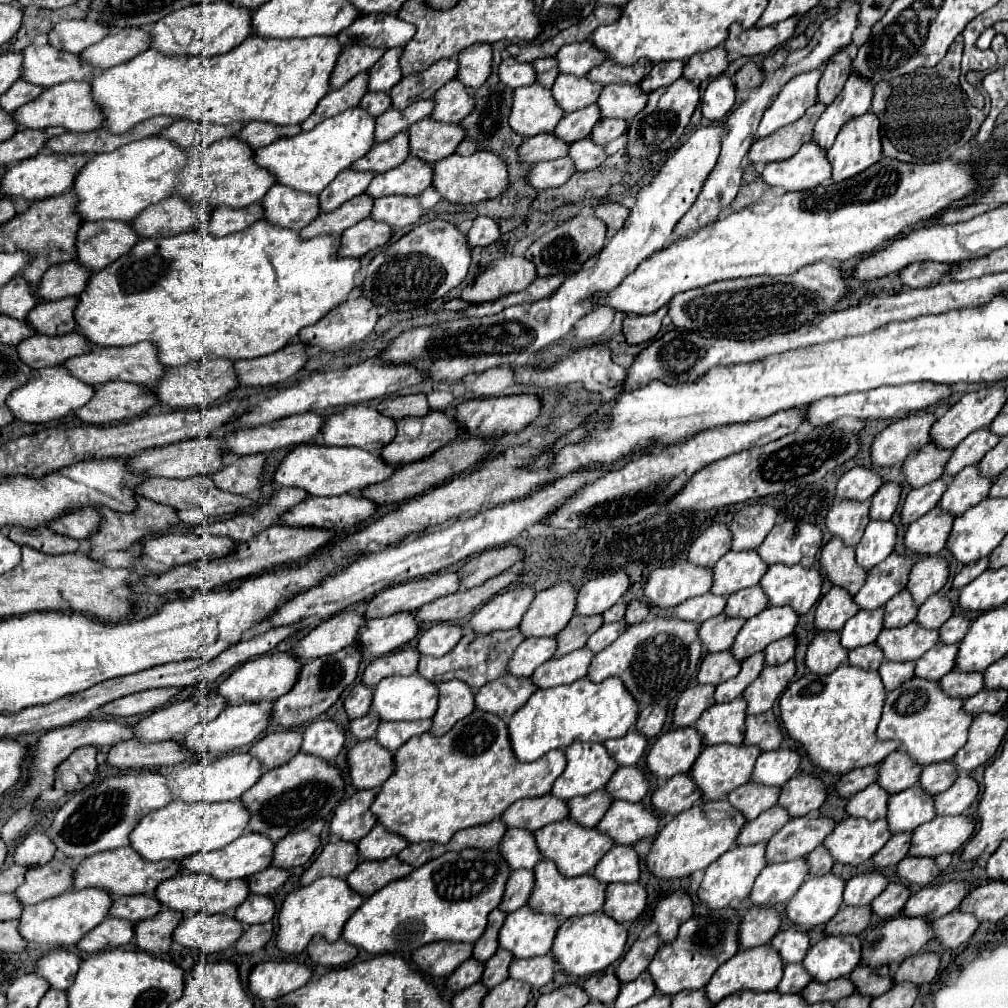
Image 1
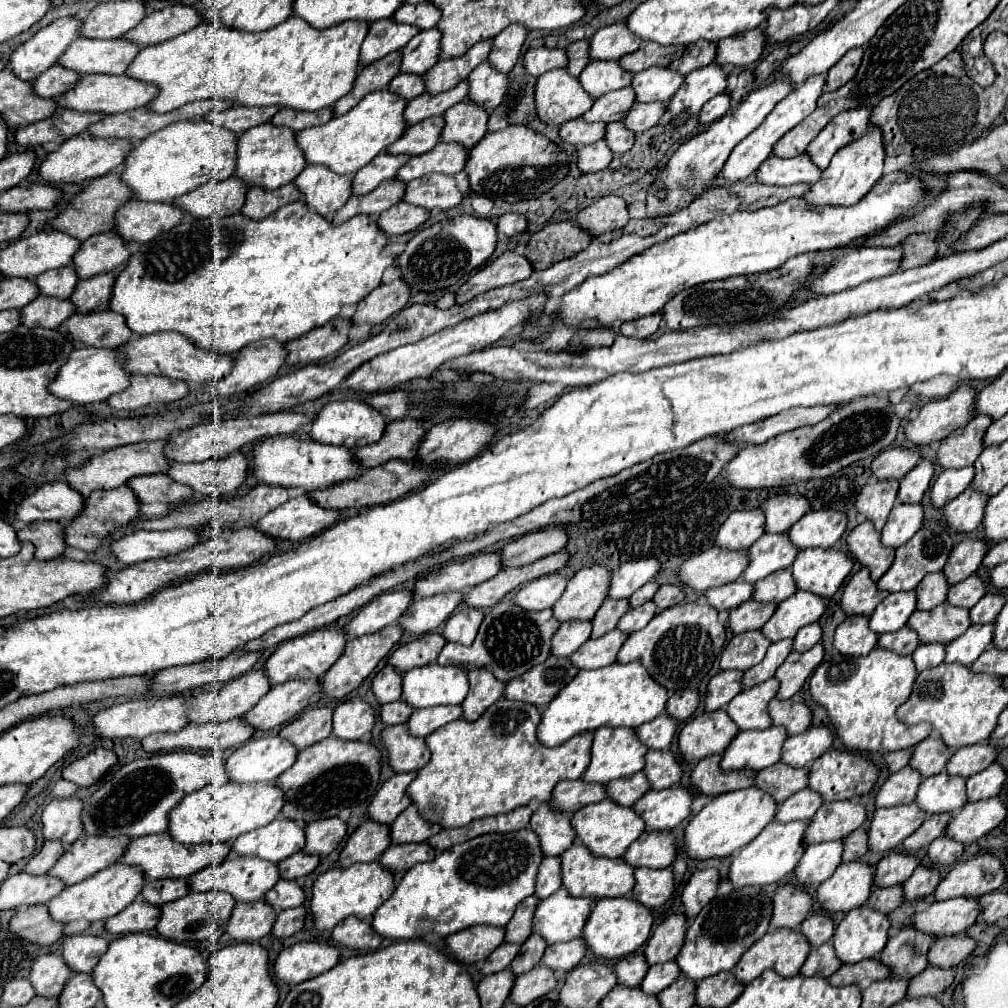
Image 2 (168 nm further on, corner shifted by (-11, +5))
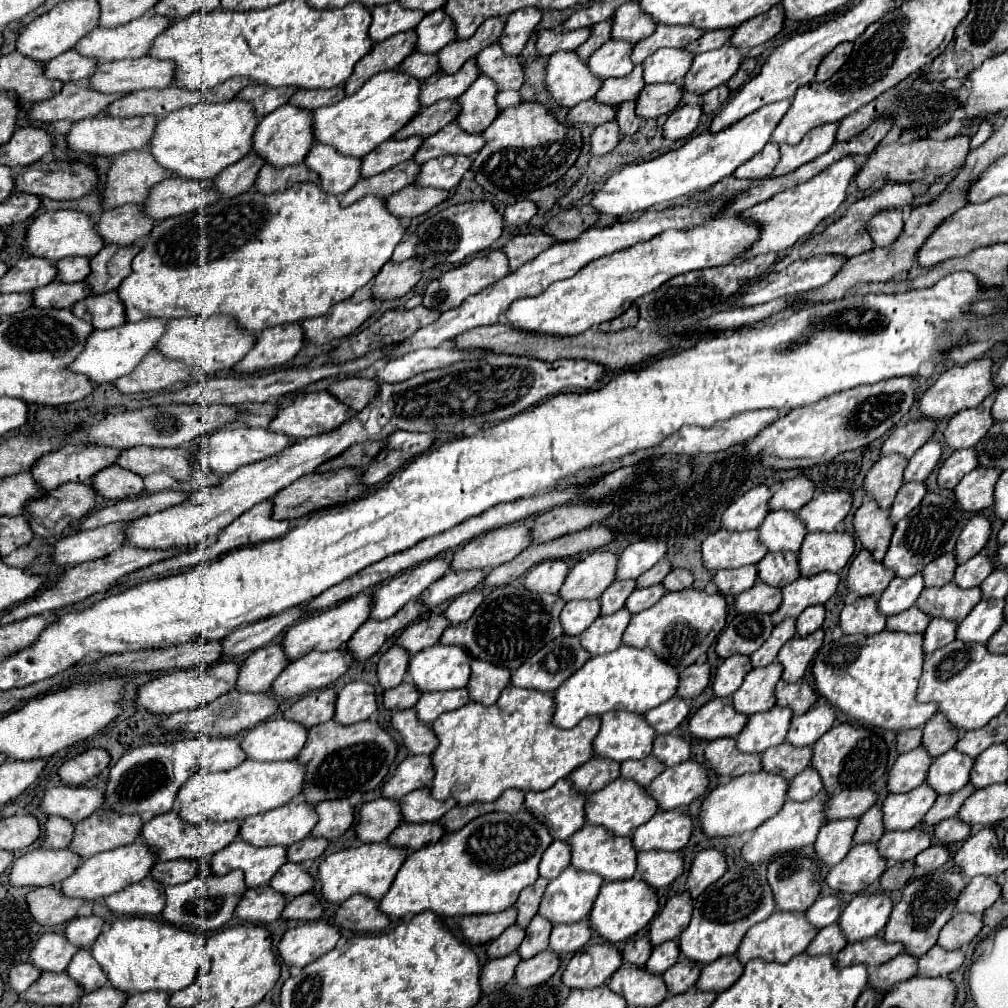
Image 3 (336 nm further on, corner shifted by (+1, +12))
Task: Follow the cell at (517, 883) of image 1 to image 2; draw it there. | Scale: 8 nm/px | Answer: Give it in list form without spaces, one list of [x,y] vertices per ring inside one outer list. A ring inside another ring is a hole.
[[[544,857],[540,863],[540,873],[536,875],[536,897],[546,899],[562,887],[560,881],[560,857]]]

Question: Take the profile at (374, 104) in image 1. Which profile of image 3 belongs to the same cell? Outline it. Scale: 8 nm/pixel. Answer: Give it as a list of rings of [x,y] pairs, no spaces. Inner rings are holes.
[[[412,52],[402,64],[400,64],[400,72],[406,72],[406,74],[414,74],[416,78],[424,80],[424,78],[430,78],[434,72],[438,72],[440,64],[438,64],[438,58],[436,54],[420,54],[420,52]]]

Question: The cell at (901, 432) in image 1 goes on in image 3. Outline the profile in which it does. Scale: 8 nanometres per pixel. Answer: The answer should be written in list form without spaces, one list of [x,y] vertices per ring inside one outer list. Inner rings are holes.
[[[990,358],[972,360],[966,366],[954,366],[948,372],[944,372],[934,386],[928,388],[928,392],[920,398],[920,412],[922,416],[930,418],[950,418],[956,412],[964,408],[976,408],[984,398],[982,394],[992,394],[996,390],[994,384],[994,362]]]

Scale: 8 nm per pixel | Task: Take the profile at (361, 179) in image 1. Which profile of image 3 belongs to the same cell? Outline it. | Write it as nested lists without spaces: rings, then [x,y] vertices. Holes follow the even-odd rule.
[[[410,136],[408,140],[386,140],[376,150],[372,150],[362,158],[362,176],[368,178],[396,164],[412,160],[412,154],[416,154],[420,142],[424,142],[424,138],[420,136]]]

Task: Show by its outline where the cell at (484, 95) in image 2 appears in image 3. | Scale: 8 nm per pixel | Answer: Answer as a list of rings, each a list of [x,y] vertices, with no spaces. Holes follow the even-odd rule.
[[[498,44],[484,48],[476,62],[480,66],[480,74],[492,78],[500,90],[520,90],[524,86],[524,68],[520,66],[518,56],[508,56]]]

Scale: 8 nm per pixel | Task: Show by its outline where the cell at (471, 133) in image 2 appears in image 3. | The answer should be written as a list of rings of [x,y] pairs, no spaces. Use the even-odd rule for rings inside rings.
[[[480,76],[458,100],[462,104],[460,118],[456,118],[458,126],[462,126],[470,134],[484,132],[494,118],[500,114],[496,104],[498,86],[490,80]]]

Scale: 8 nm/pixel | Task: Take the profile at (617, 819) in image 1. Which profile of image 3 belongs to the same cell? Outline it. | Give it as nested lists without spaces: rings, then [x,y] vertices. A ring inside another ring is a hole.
[[[686,760],[654,778],[648,792],[656,798],[660,810],[676,810],[700,798],[708,790],[708,784],[708,768],[696,760]]]

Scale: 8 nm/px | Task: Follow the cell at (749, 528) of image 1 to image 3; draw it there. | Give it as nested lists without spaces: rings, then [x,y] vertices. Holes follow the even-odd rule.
[[[796,476],[792,480],[786,480],[780,484],[780,488],[770,498],[772,510],[800,510],[804,504],[808,504],[814,496],[814,482],[806,476]]]

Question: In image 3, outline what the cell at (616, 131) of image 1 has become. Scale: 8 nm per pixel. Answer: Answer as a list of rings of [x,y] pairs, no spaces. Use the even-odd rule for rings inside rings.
[[[664,82],[664,84],[648,84],[640,98],[636,100],[636,114],[640,118],[650,120],[664,114],[670,114],[676,106],[680,106],[684,96],[684,88],[676,82]]]

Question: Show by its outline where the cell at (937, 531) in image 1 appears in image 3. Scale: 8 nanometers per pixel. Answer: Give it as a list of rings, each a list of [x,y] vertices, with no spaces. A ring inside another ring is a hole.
[[[978,466],[970,474],[966,474],[960,484],[954,488],[954,494],[964,510],[980,512],[984,508],[990,508],[994,498],[994,486],[996,478],[1000,478],[1002,470],[988,470],[984,466]]]

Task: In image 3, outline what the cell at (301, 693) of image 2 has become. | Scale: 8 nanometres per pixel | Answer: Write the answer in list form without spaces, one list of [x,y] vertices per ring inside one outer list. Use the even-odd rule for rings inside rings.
[[[346,646],[328,652],[308,652],[288,664],[288,668],[274,680],[274,688],[270,692],[276,698],[286,700],[292,696],[302,696],[310,690],[326,688],[346,674],[352,664],[354,658]]]

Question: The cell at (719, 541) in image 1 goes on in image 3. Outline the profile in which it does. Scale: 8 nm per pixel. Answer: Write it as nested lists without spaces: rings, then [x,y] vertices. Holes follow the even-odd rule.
[[[756,486],[740,496],[728,510],[722,514],[722,528],[738,532],[738,530],[752,530],[758,528],[770,512],[768,498],[772,490],[768,486]]]

